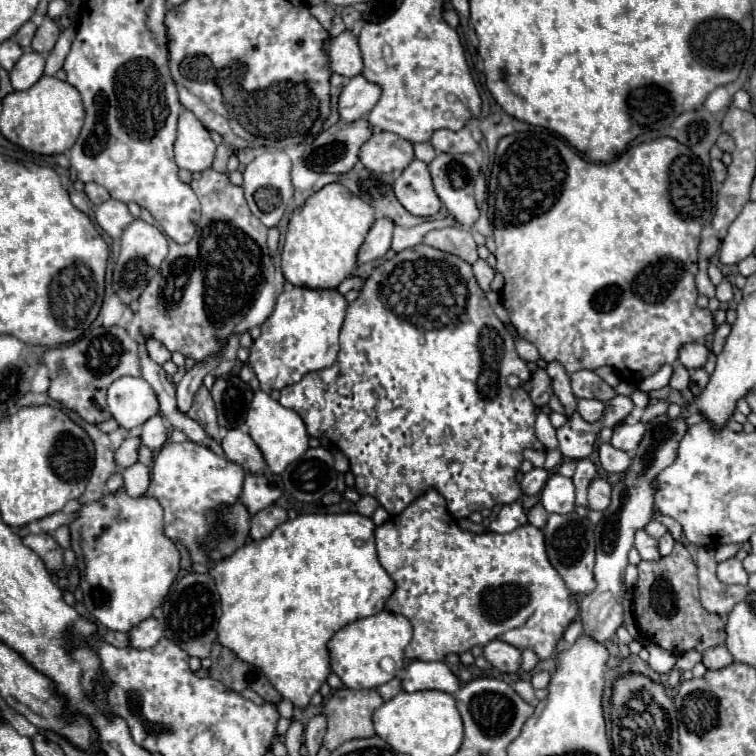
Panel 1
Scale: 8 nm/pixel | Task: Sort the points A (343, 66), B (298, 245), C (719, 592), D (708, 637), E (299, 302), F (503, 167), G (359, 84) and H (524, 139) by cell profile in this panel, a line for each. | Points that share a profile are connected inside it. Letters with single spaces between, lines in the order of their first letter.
A
B
C
D
E
F H
G

